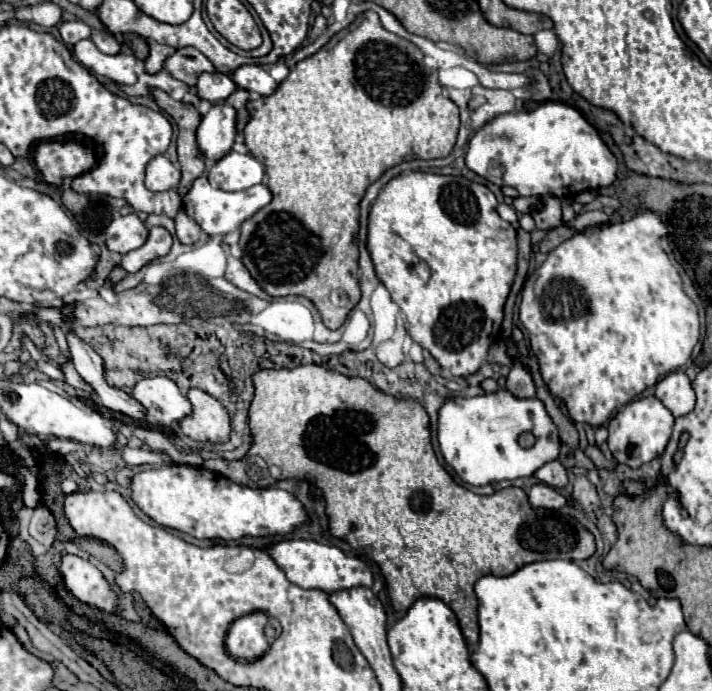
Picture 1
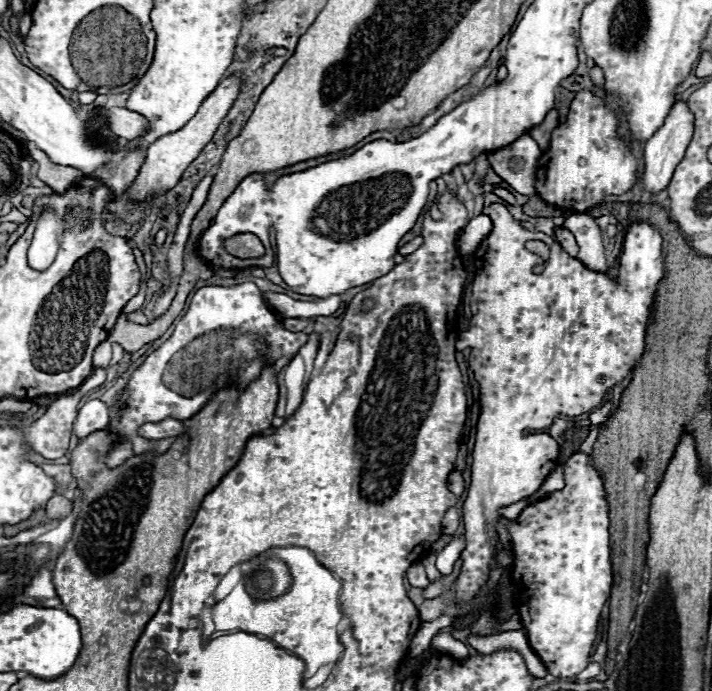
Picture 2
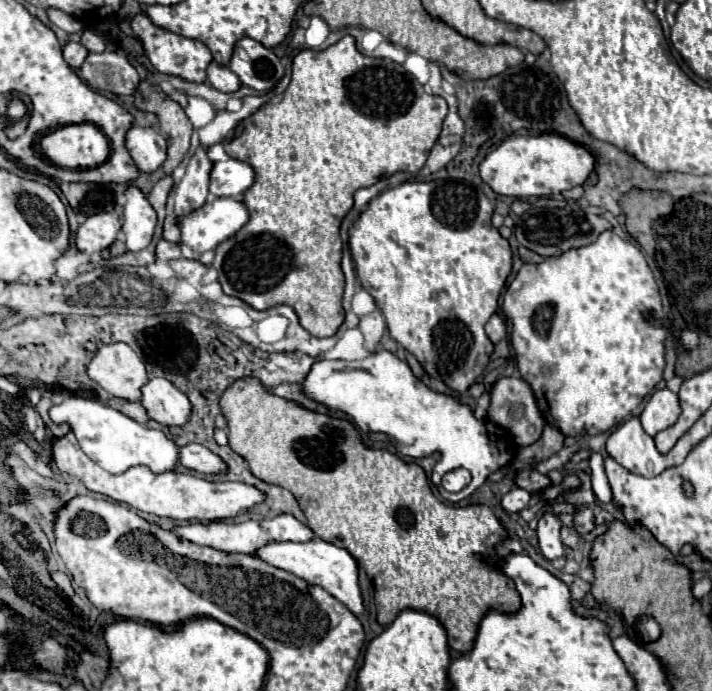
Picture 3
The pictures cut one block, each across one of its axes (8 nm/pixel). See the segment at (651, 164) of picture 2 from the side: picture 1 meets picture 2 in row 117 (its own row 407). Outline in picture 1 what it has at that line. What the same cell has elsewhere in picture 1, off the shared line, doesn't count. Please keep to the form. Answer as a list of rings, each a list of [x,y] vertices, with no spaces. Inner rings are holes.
[[[682,370],[670,372],[656,384],[656,398],[662,400],[662,404],[674,416],[684,416],[694,408],[696,402],[692,380]]]

